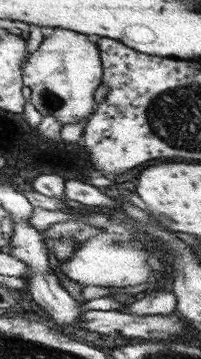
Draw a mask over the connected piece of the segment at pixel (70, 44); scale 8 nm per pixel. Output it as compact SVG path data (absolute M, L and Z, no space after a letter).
M58 27L46 28L38 48L29 54L27 58L28 60L26 60L26 64L22 68L21 81L24 86L30 88L30 103L38 110L41 116L54 117L61 126L78 122L82 118L88 120L96 106L93 96L94 91L101 84L102 76L98 50L95 43L91 43L88 40L88 35Z

